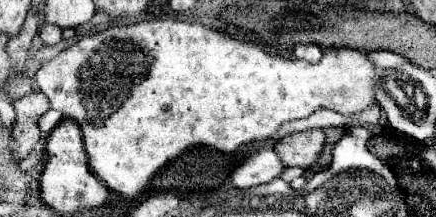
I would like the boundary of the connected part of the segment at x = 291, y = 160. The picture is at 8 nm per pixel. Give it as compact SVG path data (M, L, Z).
M307 129L301 133L293 133L277 141L277 155L283 159L285 167L301 167L311 169L325 147L325 131L323 129Z

